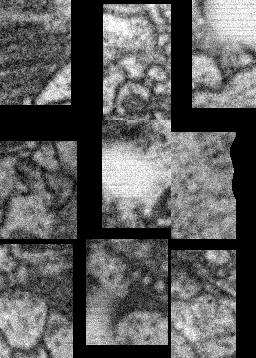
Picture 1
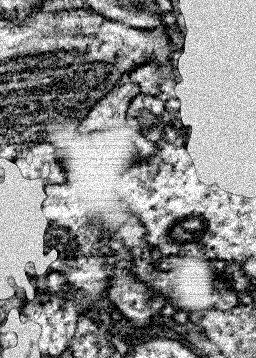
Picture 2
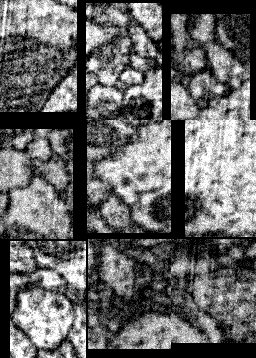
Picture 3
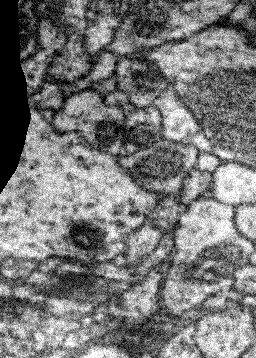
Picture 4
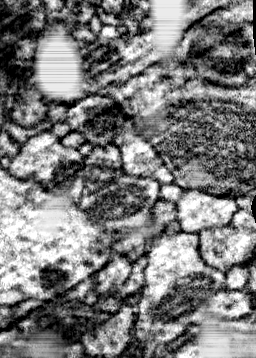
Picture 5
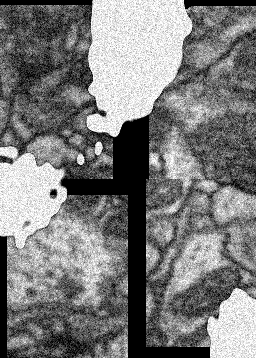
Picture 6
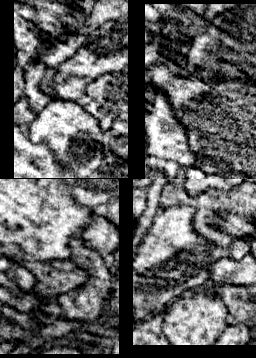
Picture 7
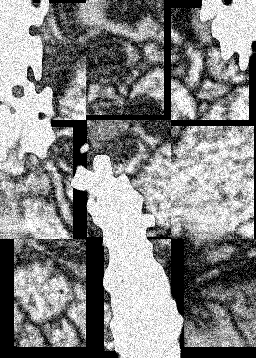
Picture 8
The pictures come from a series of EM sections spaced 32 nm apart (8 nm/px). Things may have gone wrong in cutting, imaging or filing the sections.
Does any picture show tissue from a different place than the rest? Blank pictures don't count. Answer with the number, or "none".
none

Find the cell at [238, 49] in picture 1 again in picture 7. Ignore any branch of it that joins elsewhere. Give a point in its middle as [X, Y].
[20, 113]

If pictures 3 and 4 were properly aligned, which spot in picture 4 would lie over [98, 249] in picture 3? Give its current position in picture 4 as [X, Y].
[162, 282]

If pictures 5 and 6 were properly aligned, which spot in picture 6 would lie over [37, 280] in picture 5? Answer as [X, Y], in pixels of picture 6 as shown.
[53, 290]

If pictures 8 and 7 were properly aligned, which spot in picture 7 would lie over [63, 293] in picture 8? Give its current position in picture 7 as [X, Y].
[173, 325]

